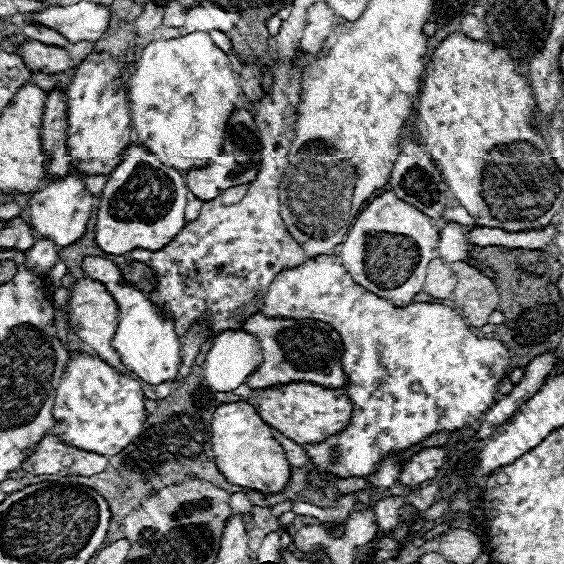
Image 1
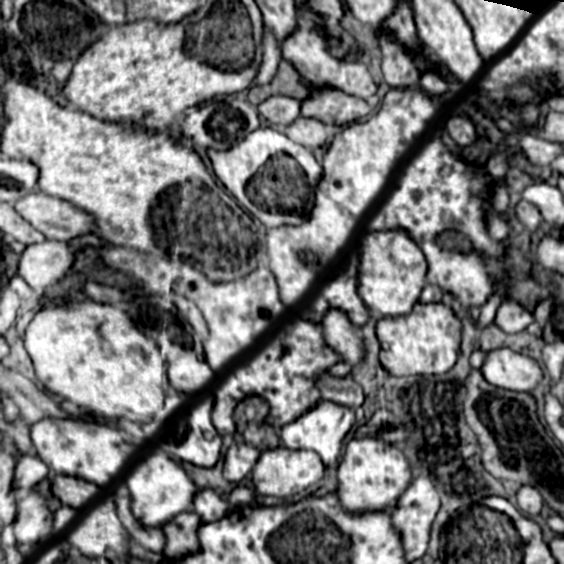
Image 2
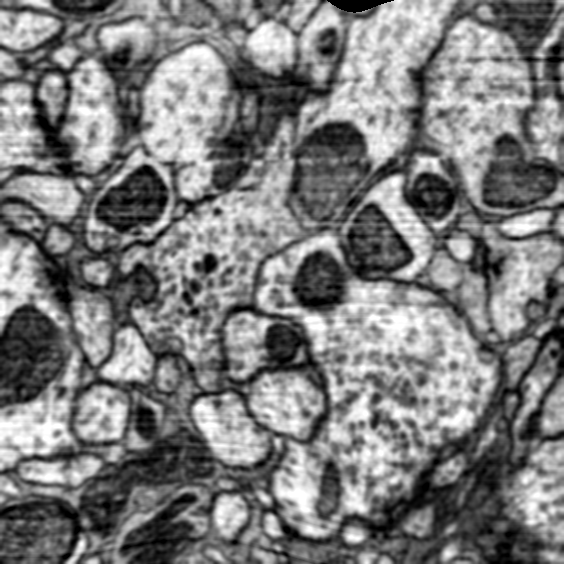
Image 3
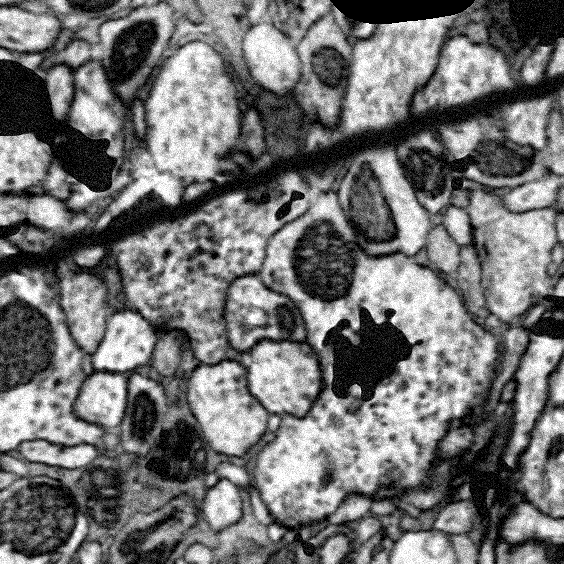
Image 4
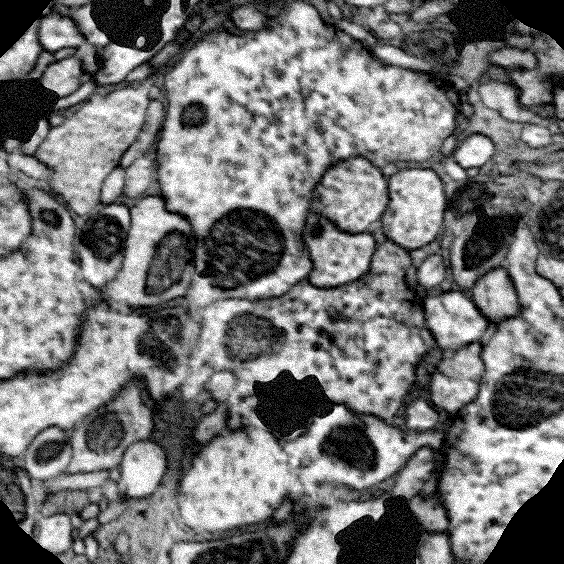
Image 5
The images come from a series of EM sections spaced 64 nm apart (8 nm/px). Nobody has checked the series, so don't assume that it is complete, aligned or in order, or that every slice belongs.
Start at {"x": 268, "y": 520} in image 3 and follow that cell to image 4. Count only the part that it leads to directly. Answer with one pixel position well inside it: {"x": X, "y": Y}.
{"x": 262, "y": 513}

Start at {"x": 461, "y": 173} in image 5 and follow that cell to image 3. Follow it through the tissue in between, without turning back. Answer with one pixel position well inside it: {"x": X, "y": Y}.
{"x": 265, "y": 498}

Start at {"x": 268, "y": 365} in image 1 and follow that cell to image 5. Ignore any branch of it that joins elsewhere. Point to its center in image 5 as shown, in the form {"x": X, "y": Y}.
{"x": 339, "y": 257}

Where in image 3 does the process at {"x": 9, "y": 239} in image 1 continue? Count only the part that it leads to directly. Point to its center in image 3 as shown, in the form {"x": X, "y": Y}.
{"x": 24, "y": 219}

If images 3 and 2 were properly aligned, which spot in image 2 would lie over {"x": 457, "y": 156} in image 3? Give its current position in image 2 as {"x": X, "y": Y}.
{"x": 192, "y": 94}

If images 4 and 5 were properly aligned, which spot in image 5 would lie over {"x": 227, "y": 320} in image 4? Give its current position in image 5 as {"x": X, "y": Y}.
{"x": 364, "y": 260}

